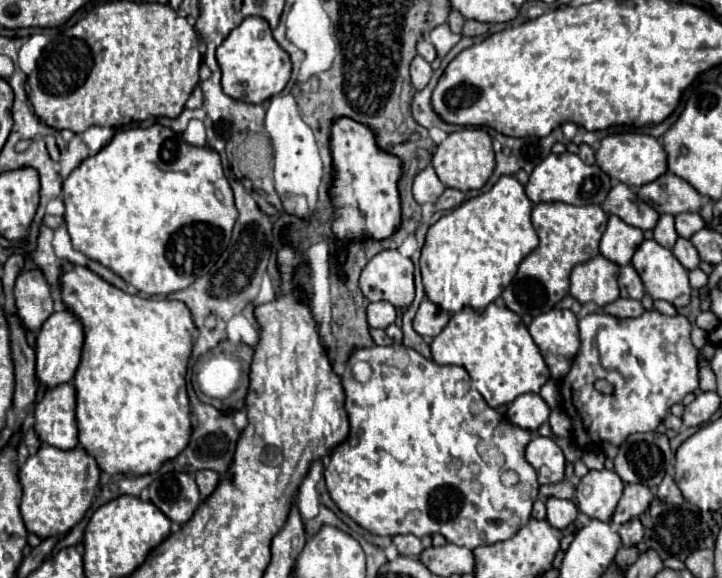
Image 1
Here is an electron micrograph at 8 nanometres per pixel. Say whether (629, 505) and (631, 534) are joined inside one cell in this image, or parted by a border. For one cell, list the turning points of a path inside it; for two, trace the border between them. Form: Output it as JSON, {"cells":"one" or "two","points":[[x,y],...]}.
{"cells":"two","points":[[616,528],[619,528],[620,526],[622,526],[622,524],[626,524],[626,522],[630,522],[630,520],[633,520],[634,518],[640,519]]}

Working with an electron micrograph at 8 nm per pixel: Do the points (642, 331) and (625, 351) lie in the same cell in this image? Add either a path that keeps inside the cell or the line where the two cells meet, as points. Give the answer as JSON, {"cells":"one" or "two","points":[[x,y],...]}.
{"cells":"one","points":[[613,338]]}

